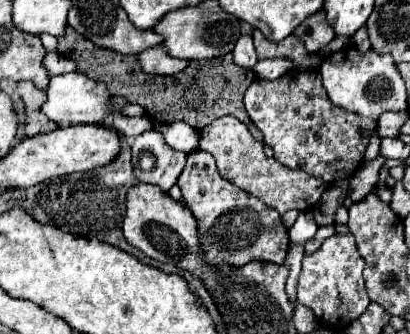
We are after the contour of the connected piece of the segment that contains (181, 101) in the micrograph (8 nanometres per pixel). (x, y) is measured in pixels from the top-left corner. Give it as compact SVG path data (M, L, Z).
M66 27L64 35L58 37L58 53L76 61L78 71L94 81L102 81L108 87L108 93L112 95L122 95L130 103L144 105L148 109L150 117L156 117L158 121L164 123L174 123L174 121L184 121L194 129L202 129L210 125L214 119L232 115L240 119L252 135L262 135L252 119L244 111L244 91L248 85L256 79L252 69L238 67L232 61L232 53L216 57L216 59L206 59L206 61L190 61L188 67L176 75L170 77L146 77L138 69L136 55L120 55L110 49L102 49L94 45L92 41L84 39L80 33L76 33L72 27Z

